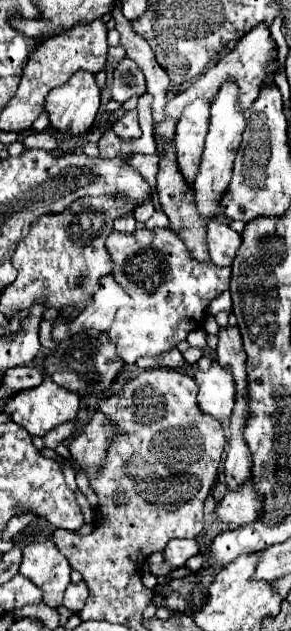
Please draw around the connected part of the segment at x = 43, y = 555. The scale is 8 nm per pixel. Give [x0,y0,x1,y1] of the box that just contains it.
[21,539,71,607]

